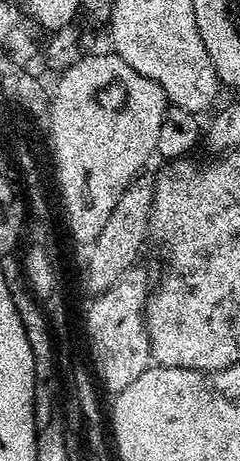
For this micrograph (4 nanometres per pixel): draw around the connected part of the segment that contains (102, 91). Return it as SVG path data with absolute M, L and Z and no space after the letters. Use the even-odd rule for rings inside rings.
M107 52L107 54L90 54L78 59L72 63L62 74L49 103L49 112L51 116L51 132L48 135L48 141L52 144L52 152L54 154L54 166L56 168L56 178L58 186L62 194L62 204L66 214L66 222L70 228L71 236L80 244L90 246L100 236L104 225L108 223L110 214L120 196L125 192L127 187L131 185L133 180L139 177L143 171L142 166L151 158L153 152L157 149L160 128L162 127L166 111L168 109L168 99L166 93L152 80L147 77L140 76L131 65L127 64L118 54Z

